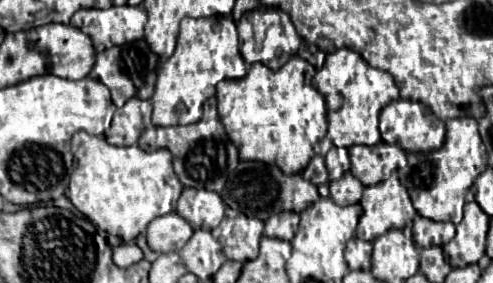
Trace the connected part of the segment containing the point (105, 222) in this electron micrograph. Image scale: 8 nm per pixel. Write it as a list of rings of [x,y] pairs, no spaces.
[[[77,132],[77,134],[73,134],[73,138],[71,138],[71,152],[73,152],[73,156],[75,156],[75,170],[73,170],[73,174],[71,174],[71,182],[69,182],[69,200],[71,200],[71,202],[73,202],[73,206],[75,206],[75,208],[77,208],[77,210],[79,210],[81,214],[85,214],[85,216],[87,216],[87,218],[89,218],[89,220],[91,220],[91,222],[93,222],[93,224],[95,224],[97,228],[104,230],[105,232],[109,232],[109,234],[115,234],[115,236],[121,236],[121,238],[123,238],[123,242],[131,242],[131,240],[133,240],[133,238],[137,238],[139,234],[144,234],[147,240],[147,228],[149,228],[149,222],[151,222],[153,218],[159,218],[159,216],[165,216],[165,214],[169,214],[169,212],[176,212],[174,210],[175,205],[184,188],[183,184],[181,184],[181,182],[179,181],[179,179],[174,173],[173,156],[171,152],[169,152],[169,150],[155,150],[155,152],[145,152],[145,150],[141,150],[141,148],[139,148],[138,140],[137,140],[137,144],[133,144],[137,146],[127,146],[127,148],[119,148],[119,146],[111,146],[111,145],[113,144],[109,144],[109,142],[105,140],[105,133],[101,134],[101,136],[91,136],[91,134],[87,134],[87,132]]]

